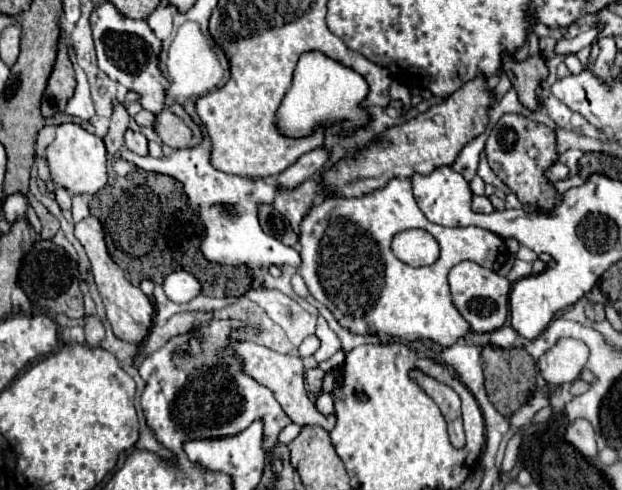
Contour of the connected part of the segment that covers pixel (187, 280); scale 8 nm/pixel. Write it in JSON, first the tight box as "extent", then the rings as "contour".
{"extent":[163,271,201,303],"contour":[[[187,271],[171,273],[163,283],[165,295],[175,303],[187,303],[201,295],[201,283]]]}

